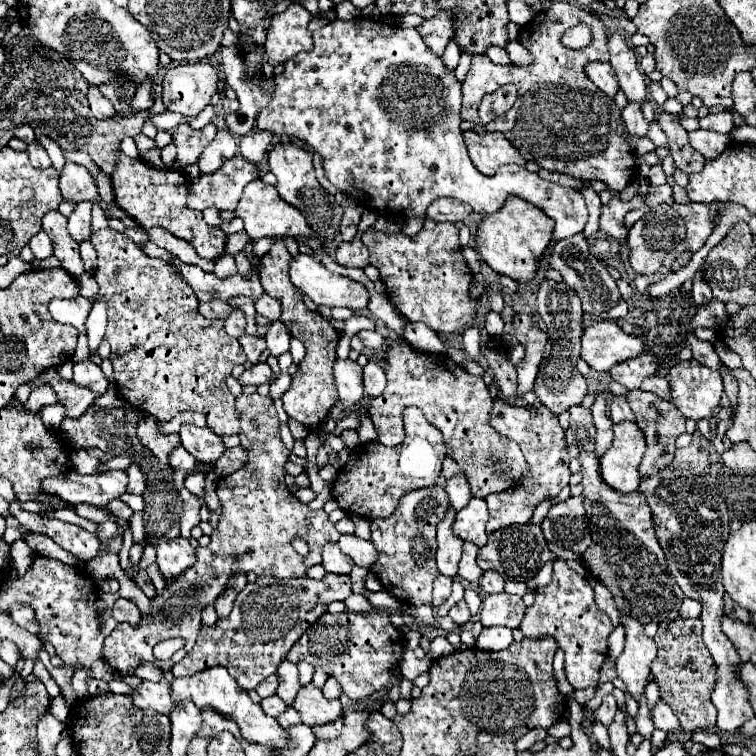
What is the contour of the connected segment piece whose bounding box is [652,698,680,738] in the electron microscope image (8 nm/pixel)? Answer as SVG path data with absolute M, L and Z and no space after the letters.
M662 698L656 702L656 708L652 710L652 720L654 720L654 726L660 730L666 730L668 736L672 736L672 738L678 736L680 724L676 724L676 716L674 716L672 708Z

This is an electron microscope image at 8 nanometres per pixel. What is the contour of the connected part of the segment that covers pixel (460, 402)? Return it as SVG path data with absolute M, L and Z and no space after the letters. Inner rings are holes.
M394 340L386 348L386 390L368 404L370 418L376 426L378 440L386 446L398 444L398 434L404 432L402 412L406 406L418 406L428 422L436 426L446 444L446 454L464 468L472 494L486 498L492 492L516 488L528 472L520 446L496 432L490 426L492 398L480 376L472 376L446 354L430 354L414 350L404 340Z

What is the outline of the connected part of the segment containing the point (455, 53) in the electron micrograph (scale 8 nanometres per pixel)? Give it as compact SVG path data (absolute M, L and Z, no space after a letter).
M450 40L450 46L446 48L446 52L442 56L442 62L444 62L446 70L454 72L456 66L458 66L458 60L460 60L460 50L456 48L456 40Z

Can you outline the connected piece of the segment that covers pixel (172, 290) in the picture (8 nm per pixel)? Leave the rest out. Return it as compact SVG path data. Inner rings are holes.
M104 228L90 238L98 252L98 268L94 278L100 286L92 302L108 304L108 330L106 340L112 348L110 362L122 398L140 412L148 412L158 420L170 420L180 412L192 410L202 412L208 418L208 428L220 436L238 434L240 418L234 412L234 396L226 388L226 376L232 374L234 366L246 362L246 354L238 340L232 340L224 332L222 320L208 320L198 312L198 300L192 288L168 268L164 260L146 256L132 238L122 232Z

